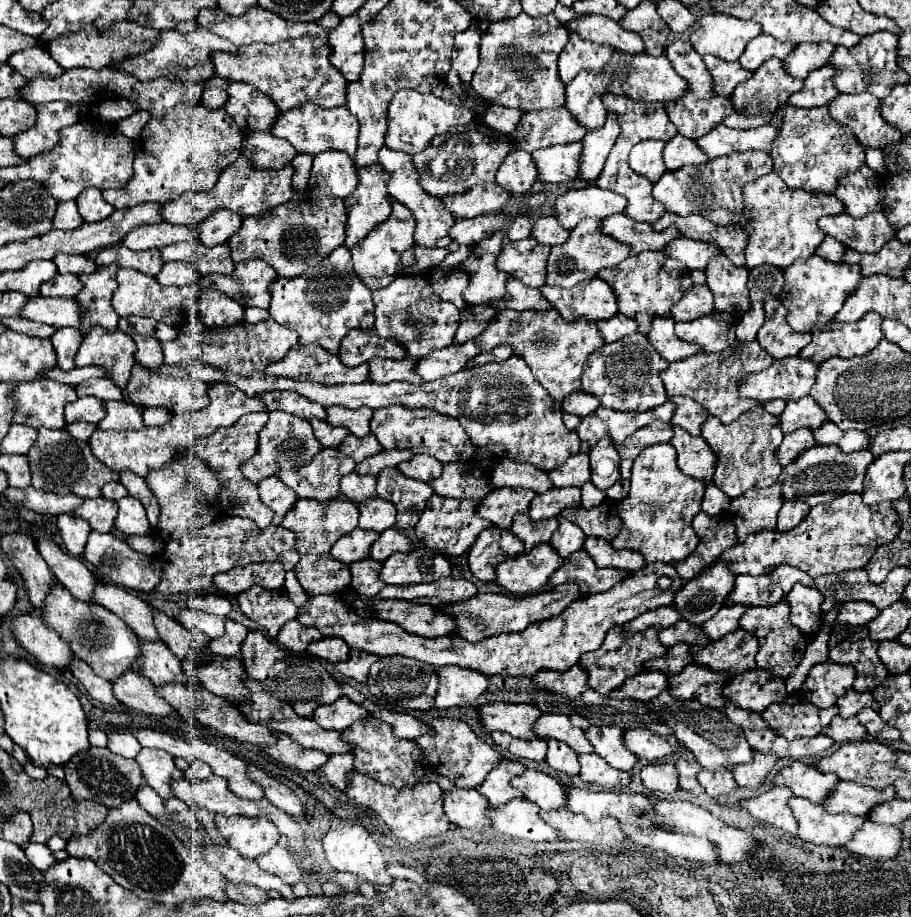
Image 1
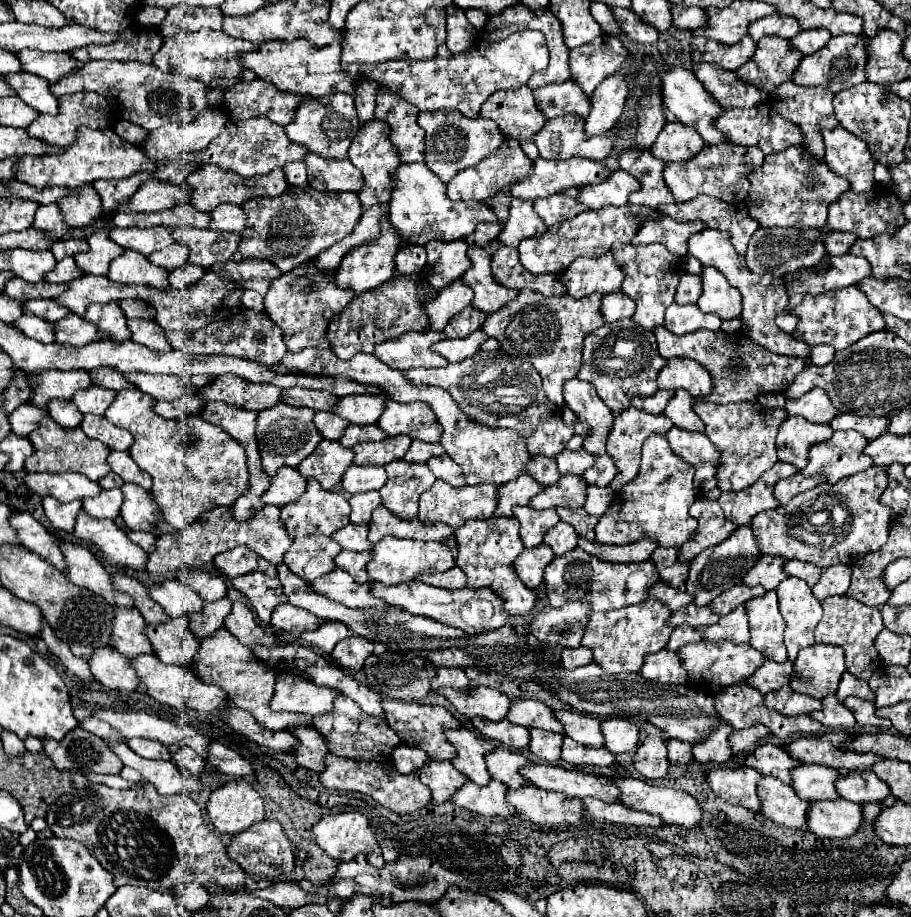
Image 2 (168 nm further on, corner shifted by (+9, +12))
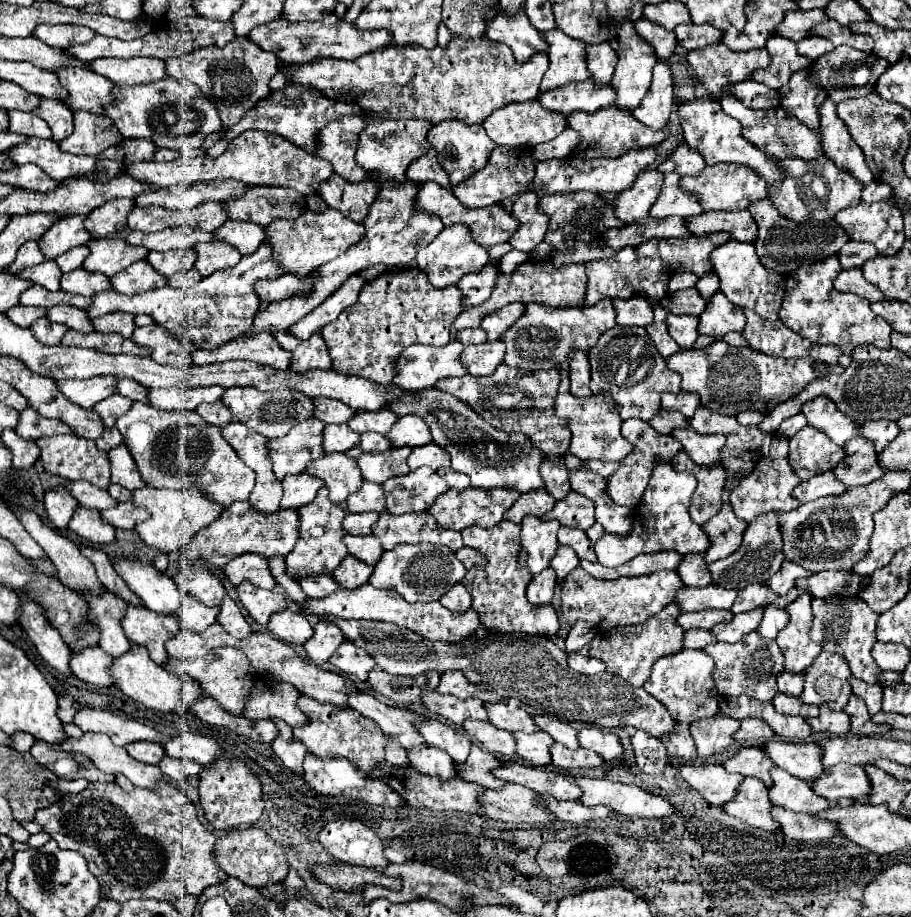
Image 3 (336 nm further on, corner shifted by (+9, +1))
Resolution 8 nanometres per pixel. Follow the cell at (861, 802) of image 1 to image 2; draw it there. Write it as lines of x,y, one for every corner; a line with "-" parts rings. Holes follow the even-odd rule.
798,764
796,768
790,770
790,774
792,774
792,788
802,800
816,802
838,798
834,786
838,770
832,770
822,764

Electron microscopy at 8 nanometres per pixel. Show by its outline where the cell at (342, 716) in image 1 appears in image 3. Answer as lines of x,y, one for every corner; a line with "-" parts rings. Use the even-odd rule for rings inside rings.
256,681
256,689
244,709
248,719
282,719
290,727
306,725
308,719
304,711
296,705
300,693
292,689
292,685
276,683
276,681

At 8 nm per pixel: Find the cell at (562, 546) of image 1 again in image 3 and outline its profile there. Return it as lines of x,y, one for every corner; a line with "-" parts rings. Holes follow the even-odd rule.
558,545
556,557
550,561
550,567
556,571
558,581
562,581
572,569
576,569
580,563
580,559
576,557
576,553
572,553
572,549
566,549
566,545

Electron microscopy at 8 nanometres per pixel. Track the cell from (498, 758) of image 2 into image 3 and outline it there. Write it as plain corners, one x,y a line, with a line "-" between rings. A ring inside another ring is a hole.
472,745
472,753
468,755
466,763
458,769
460,777
466,781
472,781
484,789
500,789
504,781
498,777
492,777
492,769
498,769
502,761
484,749
478,749
478,745

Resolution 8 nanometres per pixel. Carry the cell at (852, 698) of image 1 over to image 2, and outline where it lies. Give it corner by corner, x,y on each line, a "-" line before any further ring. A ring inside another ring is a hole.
844,672
842,676
842,682
840,682
840,688
838,688
838,698
840,702
846,698
846,696
858,696
858,698
868,698
868,682
866,680
860,680
856,678
854,674
850,672

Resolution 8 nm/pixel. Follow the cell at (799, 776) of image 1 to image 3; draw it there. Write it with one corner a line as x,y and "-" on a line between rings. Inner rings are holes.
744,747
734,757
726,759
722,765
730,773
740,773
744,777
762,779
766,787
772,785
772,777
770,777
770,769
774,767
772,759
766,757
766,753
758,747

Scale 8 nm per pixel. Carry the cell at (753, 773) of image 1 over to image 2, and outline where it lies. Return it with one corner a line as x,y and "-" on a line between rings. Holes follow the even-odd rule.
756,724
750,728
742,728
742,730
734,730
730,734
730,746
734,754
742,754
746,750
750,750
752,746
756,746
758,740
766,738
770,734
770,730
764,724

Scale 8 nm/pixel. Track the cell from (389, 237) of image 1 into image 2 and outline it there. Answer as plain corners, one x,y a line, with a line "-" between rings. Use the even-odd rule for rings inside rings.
382,220
382,238
376,242
352,248
336,272
336,284
350,288
356,294
372,290
394,274
394,254
400,248
400,238
388,220

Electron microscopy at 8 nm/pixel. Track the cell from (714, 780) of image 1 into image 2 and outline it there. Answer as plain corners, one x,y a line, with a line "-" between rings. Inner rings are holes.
720,720
718,728
712,730
702,742
696,742
692,748
694,760
702,766
724,766
732,758
732,750
728,746
728,736
732,732
732,726
724,720

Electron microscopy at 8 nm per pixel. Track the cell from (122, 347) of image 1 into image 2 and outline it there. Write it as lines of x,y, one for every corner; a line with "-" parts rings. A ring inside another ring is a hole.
118,302
92,304
92,306
88,306
84,318
94,322
98,326
100,334
106,334
110,340
116,340
116,342
130,340
130,330
126,326
126,316
120,310

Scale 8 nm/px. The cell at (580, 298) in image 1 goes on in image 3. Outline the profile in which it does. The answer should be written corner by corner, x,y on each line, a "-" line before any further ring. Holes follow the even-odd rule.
622,249
620,253
604,259
604,261
590,261
586,265
586,297
584,305
594,305
600,299
628,299
632,297
632,291
644,291
652,299
662,299
668,291
666,283
670,279
668,265
658,257
636,257
634,249

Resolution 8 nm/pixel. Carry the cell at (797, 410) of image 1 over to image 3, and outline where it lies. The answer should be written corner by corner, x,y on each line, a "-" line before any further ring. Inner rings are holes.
816,397
802,405
802,413
808,419
808,425
826,433
836,445
844,445
848,439
858,437
858,427
850,417
842,415
828,397

